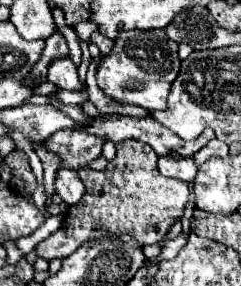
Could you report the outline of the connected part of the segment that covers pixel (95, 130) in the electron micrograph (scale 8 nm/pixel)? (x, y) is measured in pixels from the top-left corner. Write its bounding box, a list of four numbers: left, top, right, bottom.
[87,115,215,157]

